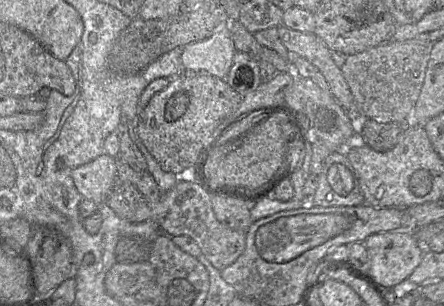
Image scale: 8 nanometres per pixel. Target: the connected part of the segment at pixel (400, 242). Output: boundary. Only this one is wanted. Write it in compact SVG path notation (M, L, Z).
M410 231L371 234L363 243L370 258L368 272L381 286L398 289L408 286L408 278L425 251Z

